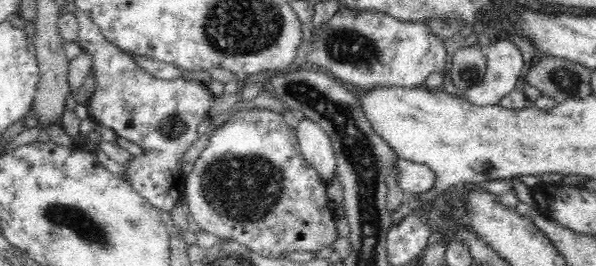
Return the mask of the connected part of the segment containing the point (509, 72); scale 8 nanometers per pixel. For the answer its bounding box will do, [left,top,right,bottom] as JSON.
[461,39,524,106]

